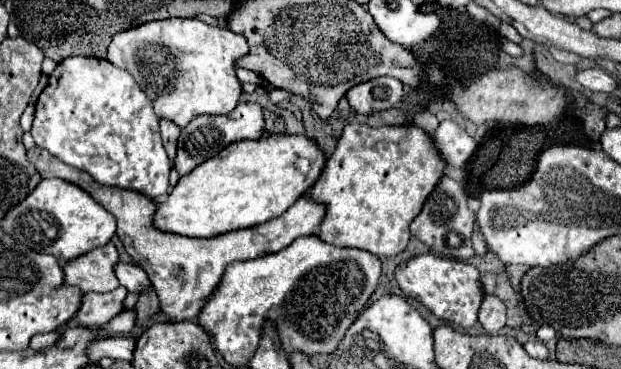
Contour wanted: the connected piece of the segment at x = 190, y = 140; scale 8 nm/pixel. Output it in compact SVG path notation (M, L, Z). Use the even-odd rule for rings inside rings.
M238 103L238 107L228 115L196 117L180 133L178 153L174 157L174 169L180 173L180 177L184 177L192 169L196 169L200 163L208 161L212 155L218 155L230 143L236 143L236 141L242 141L242 139L258 139L258 137L262 137L262 131L264 131L262 107L256 105L256 103Z

